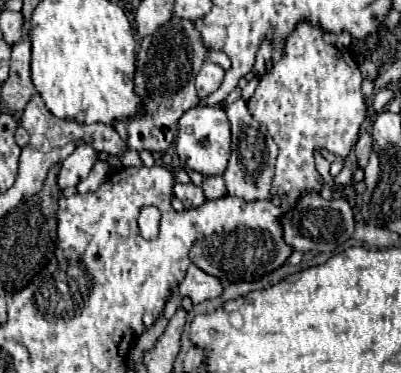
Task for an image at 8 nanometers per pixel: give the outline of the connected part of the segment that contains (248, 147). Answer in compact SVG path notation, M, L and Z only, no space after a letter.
M237 99L235 103L231 103L227 107L227 117L231 123L231 135L233 135L233 143L231 143L231 159L229 165L223 173L225 185L227 185L227 193L245 201L259 201L259 199L267 199L269 197L269 189L271 189L271 179L273 179L273 171L275 171L275 159L277 159L277 145L273 143L273 139L261 129L261 125L251 117L251 113L247 111L247 103L243 99Z

